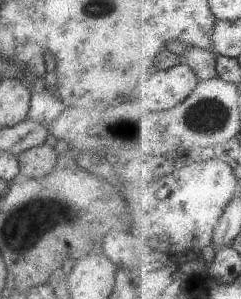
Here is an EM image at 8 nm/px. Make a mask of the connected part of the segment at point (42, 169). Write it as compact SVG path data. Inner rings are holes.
M48 144L30 148L17 156L20 173L28 178L44 178L55 170L58 156L55 148Z

